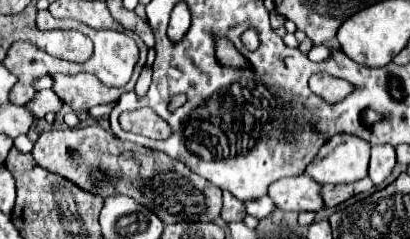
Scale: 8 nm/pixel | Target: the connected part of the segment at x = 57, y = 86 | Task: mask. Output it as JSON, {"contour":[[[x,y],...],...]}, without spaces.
{"contour":[[[129,33],[129,35],[139,45],[139,61],[135,65],[131,81],[121,89],[113,89],[113,87],[103,85],[91,73],[77,73],[73,77],[53,75],[53,93],[63,101],[63,105],[73,107],[73,111],[89,111],[91,107],[115,101],[125,91],[133,91],[135,81],[137,81],[137,77],[139,77],[139,73],[141,73],[141,69],[145,65],[145,43],[133,33]]]}

